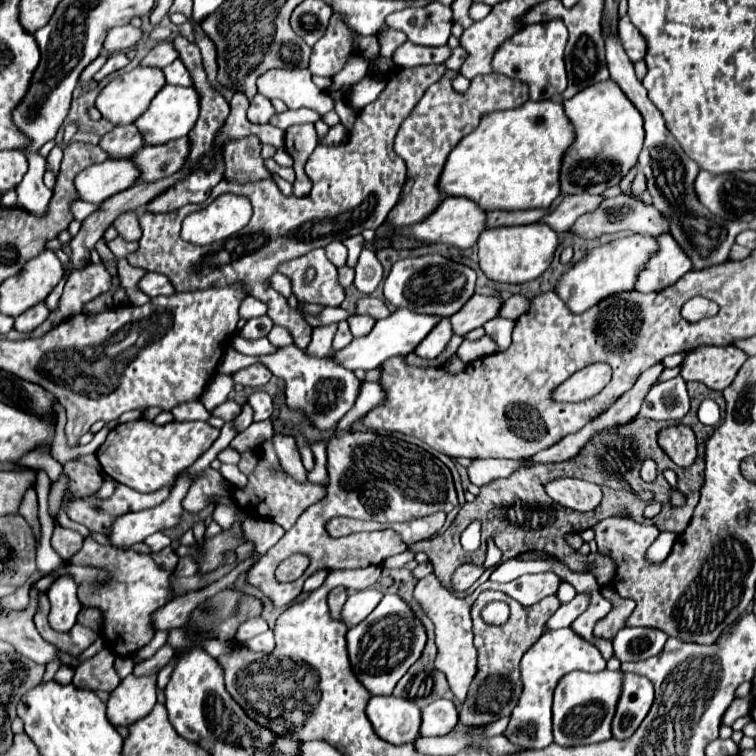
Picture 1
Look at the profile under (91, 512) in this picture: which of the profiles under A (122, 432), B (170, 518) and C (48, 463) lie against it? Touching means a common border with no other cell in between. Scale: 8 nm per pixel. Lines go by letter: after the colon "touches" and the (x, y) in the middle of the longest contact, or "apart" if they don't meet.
A: touches (143, 492)
B: touches (139, 510)
C: apart

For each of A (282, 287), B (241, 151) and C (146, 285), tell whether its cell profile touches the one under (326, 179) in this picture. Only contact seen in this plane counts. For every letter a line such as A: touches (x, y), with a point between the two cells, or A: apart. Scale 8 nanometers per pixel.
A: touches (274, 288)
B: touches (246, 181)
C: touches (165, 276)

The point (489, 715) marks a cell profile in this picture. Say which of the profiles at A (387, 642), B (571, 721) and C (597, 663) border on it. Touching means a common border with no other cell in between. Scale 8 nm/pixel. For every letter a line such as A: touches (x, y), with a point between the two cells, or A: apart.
A: apart
B: apart
C: touches (520, 672)

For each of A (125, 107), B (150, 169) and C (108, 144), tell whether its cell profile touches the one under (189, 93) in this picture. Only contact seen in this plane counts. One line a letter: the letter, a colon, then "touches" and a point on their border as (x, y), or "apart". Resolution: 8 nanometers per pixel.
A: touches (149, 105)
B: touches (166, 142)
C: touches (140, 133)

